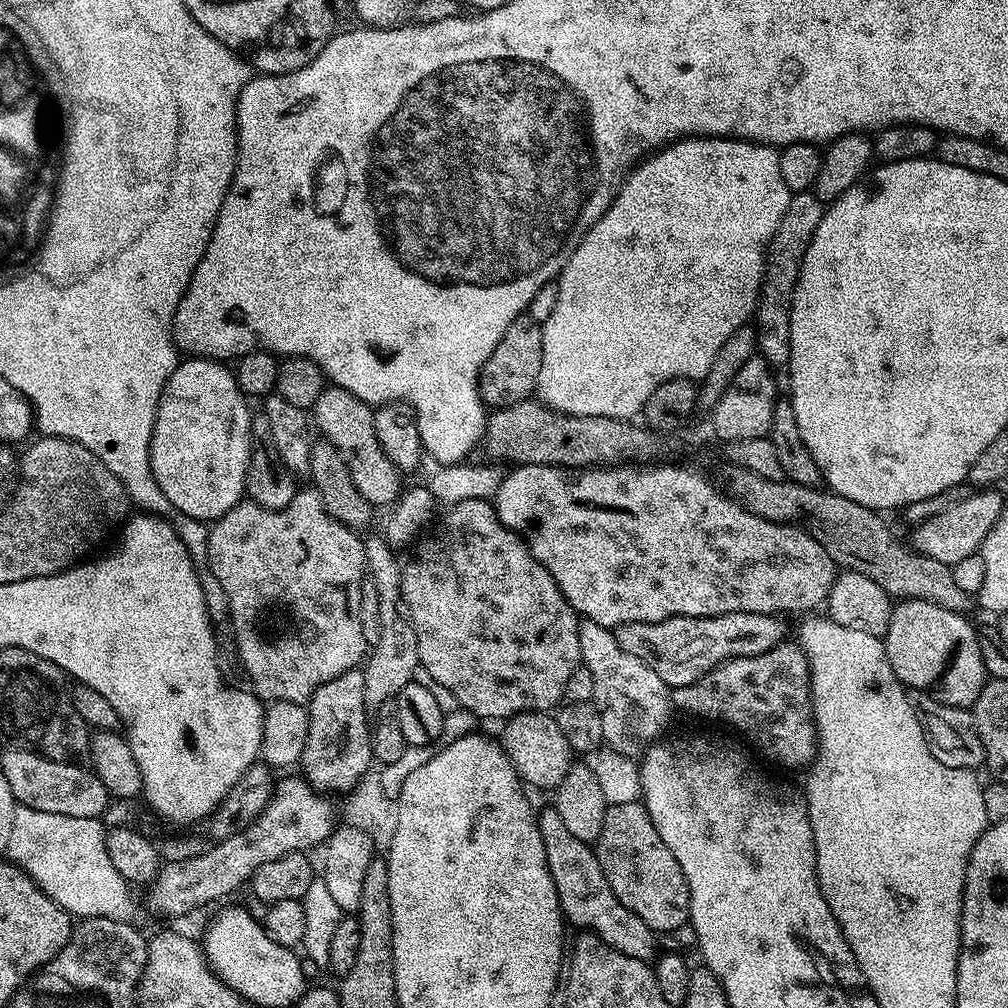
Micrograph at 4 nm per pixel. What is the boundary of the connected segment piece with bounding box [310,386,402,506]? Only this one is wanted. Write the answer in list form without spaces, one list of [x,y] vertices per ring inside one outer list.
[[[326,386],[322,394],[318,394],[318,402],[310,412],[318,432],[320,427],[319,435],[329,440],[346,457],[348,467],[352,469],[354,486],[358,486],[362,498],[366,498],[366,502],[374,506],[395,505],[402,495],[402,474],[394,466],[394,462],[386,458],[382,446],[378,446],[378,438],[374,434],[373,409],[370,405],[350,394],[345,388]]]

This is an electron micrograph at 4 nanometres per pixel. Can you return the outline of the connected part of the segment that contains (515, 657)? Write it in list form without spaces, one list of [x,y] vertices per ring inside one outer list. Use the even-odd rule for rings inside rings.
[[[470,498],[466,502],[451,505],[445,512],[448,513],[445,514],[440,528],[433,527],[415,545],[417,548],[412,561],[409,564],[405,563],[400,573],[406,610],[410,614],[414,634],[418,638],[420,667],[424,668],[438,685],[444,686],[450,690],[451,694],[454,694],[461,709],[472,712],[481,721],[500,720],[499,722],[504,722],[509,716],[516,716],[520,712],[548,712],[555,709],[564,700],[566,682],[570,674],[574,674],[574,670],[581,667],[580,647],[578,646],[578,630],[580,629],[578,613],[568,605],[552,575],[532,556],[532,551],[524,543],[524,537],[519,532],[510,531],[506,525],[497,520],[495,507],[489,501]]]

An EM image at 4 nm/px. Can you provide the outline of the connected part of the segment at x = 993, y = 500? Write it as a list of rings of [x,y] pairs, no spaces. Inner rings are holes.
[[[996,490],[973,491],[972,496],[966,498],[966,502],[958,502],[950,510],[938,514],[938,518],[930,518],[919,524],[913,531],[916,533],[913,534],[912,540],[910,539],[911,547],[930,558],[938,558],[938,562],[949,566],[970,560],[979,553],[986,534],[990,534],[994,522],[998,522],[1005,507],[1006,500],[1003,500]]]

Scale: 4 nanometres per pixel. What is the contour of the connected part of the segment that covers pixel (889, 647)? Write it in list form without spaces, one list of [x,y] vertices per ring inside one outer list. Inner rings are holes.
[[[902,600],[893,607],[890,614],[890,626],[884,635],[884,653],[888,656],[890,666],[901,684],[912,690],[927,692],[938,702],[955,708],[971,709],[978,694],[984,689],[986,673],[982,662],[980,637],[977,629],[972,629],[967,615],[946,610],[934,602],[925,600]]]

